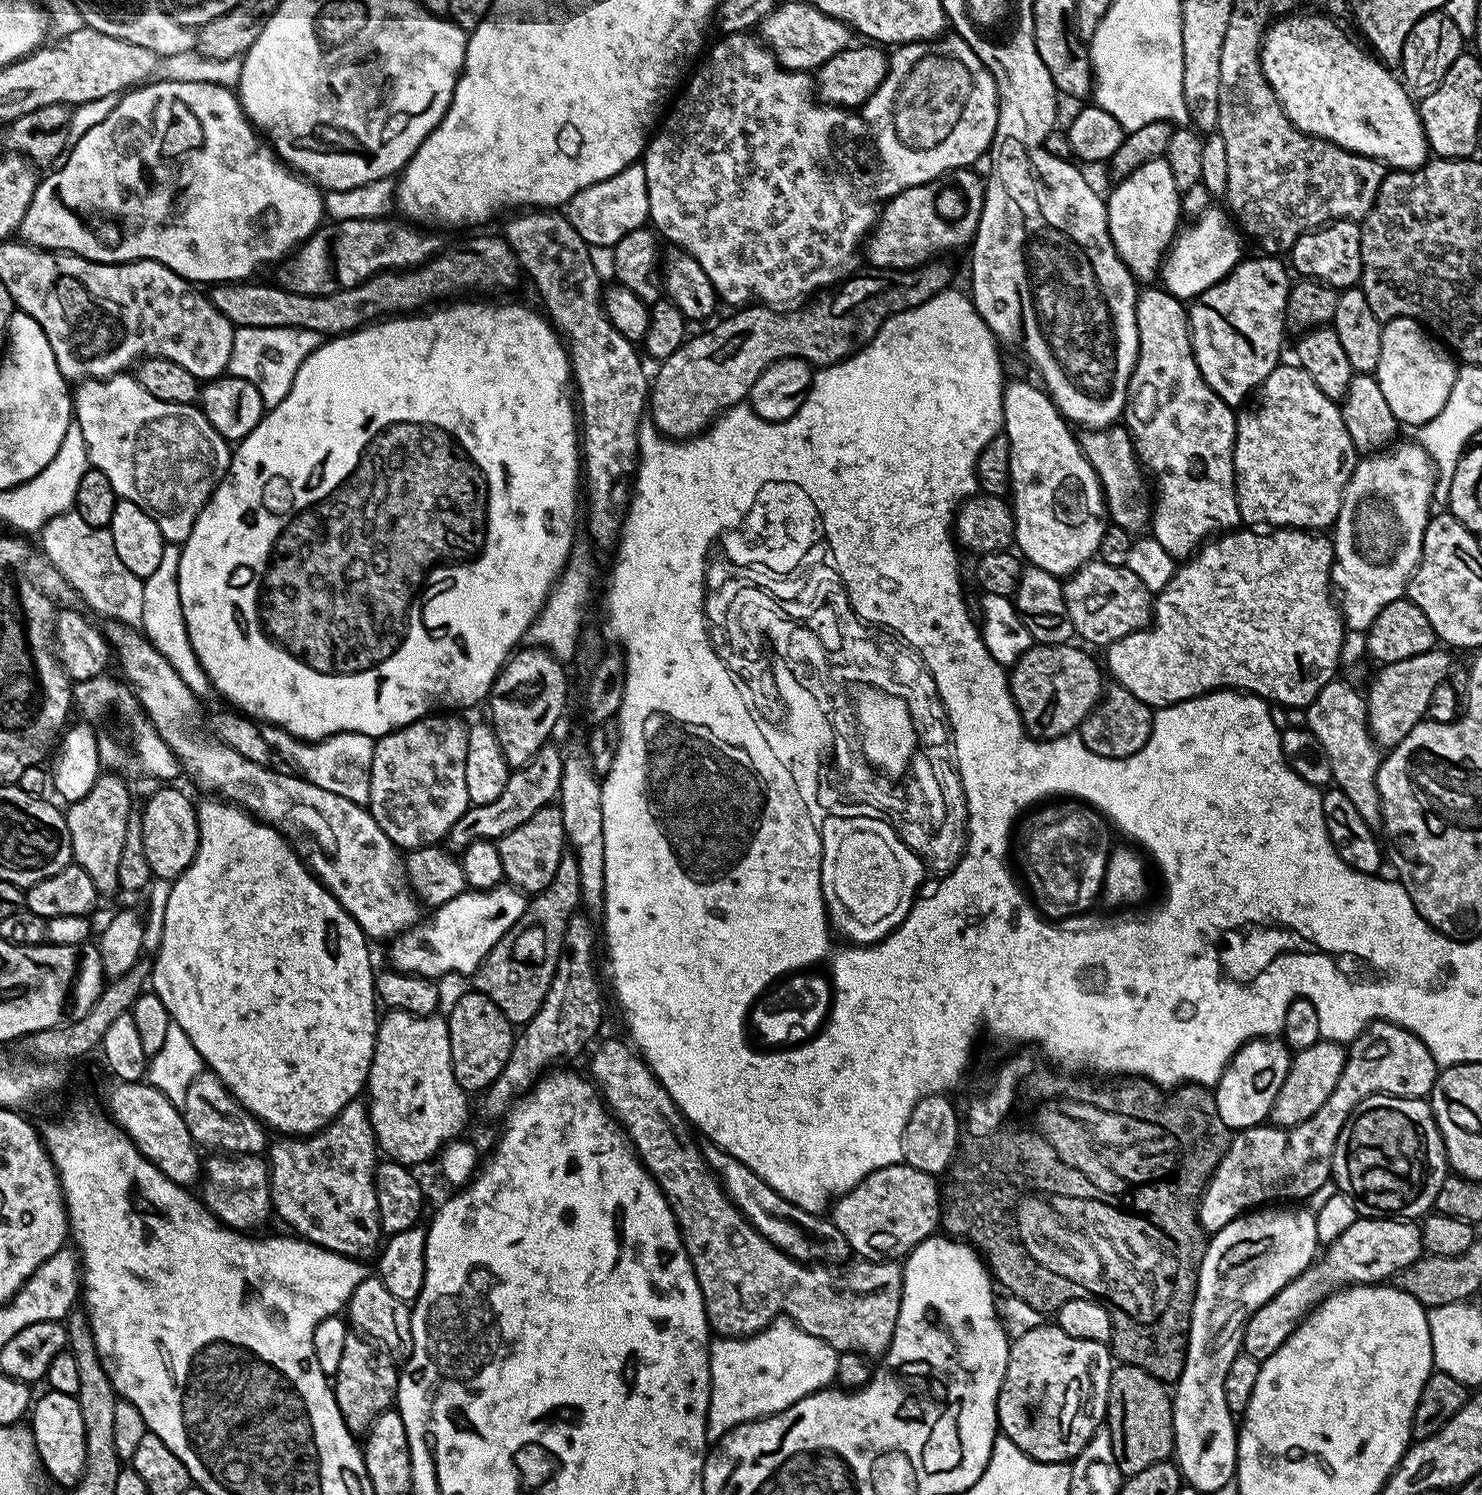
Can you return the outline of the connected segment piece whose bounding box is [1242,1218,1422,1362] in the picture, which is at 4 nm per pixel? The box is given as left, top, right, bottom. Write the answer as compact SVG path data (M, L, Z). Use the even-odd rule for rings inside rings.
M1358 1218L1352 1226L1346 1226L1346 1230L1335 1233L1333 1240L1336 1241L1329 1246L1324 1260L1322 1256L1313 1262L1249 1318L1244 1331L1243 1355L1253 1356L1261 1362L1270 1358L1270 1354L1274 1354L1274 1350L1278 1350L1286 1338L1290 1338L1304 1317L1333 1292L1353 1284L1391 1281L1396 1273L1419 1260L1422 1255L1420 1229L1407 1220Z

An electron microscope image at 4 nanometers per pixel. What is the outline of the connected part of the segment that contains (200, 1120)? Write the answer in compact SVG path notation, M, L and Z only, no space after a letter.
M207 1070L200 1072L196 1080L190 1082L189 1088L186 1089L186 1102L182 1105L182 1111L193 1141L201 1149L209 1148L207 1150L209 1153L259 1156L265 1151L265 1125L261 1124L256 1117L251 1116L212 1072Z

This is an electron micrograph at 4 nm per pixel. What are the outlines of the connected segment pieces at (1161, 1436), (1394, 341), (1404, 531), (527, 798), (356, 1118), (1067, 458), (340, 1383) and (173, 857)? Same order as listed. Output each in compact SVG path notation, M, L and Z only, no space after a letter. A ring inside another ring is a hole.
M1120 1364L1113 1367L1108 1391L1108 1415L1106 1430L1112 1439L1112 1453L1116 1459L1115 1471L1121 1472L1121 1477L1127 1478L1146 1470L1146 1466L1154 1466L1158 1462L1168 1460L1173 1455L1176 1435L1174 1434L1174 1414L1172 1402L1174 1396L1169 1385L1163 1384L1158 1378L1146 1374L1138 1366Z
M1394 318L1382 327L1382 354L1375 370L1382 395L1401 424L1424 425L1439 414L1454 387L1458 364L1453 353L1419 320Z
M1396 442L1387 450L1357 459L1356 469L1344 488L1342 506L1330 532L1332 542L1332 587L1338 597L1338 607L1349 629L1363 633L1382 614L1390 602L1405 595L1408 579L1420 564L1422 538L1430 519L1428 507L1433 507L1437 470L1419 442Z
M543 744L529 764L509 771L506 786L502 786L502 794L498 794L494 802L469 807L468 811L462 814L462 818L458 818L447 829L446 844L453 853L463 854L466 846L479 840L495 842L502 839L506 834L510 834L510 830L522 826L522 822L527 822L538 810L542 810L559 797L564 758L561 749L556 749L554 744Z
M363 1099L350 1101L313 1136L284 1136L273 1144L271 1141L266 1161L271 1211L280 1215L297 1237L353 1258L365 1258L381 1247L378 1198L374 1194L378 1145Z
M1016 380L1004 390L1003 435L1010 438L1010 503L1016 519L1015 547L1019 555L1033 568L1067 578L1080 571L1100 551L1106 527L1106 505L1100 480L1084 457L1077 433L1072 433L1069 421L1056 408L1043 387L1035 388L1024 380Z
M350 1334L338 1361L334 1377L336 1405L353 1434L367 1433L368 1427L395 1405L400 1373L397 1361L389 1352L377 1346L367 1336Z
M160 786L160 789L139 809L142 822L142 850L150 862L153 877L173 881L186 871L198 850L198 821L196 804L180 788Z

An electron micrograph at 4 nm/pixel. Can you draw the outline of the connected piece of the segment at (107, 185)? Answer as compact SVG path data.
M156 80L125 91L117 99L114 110L110 110L110 114L106 114L106 118L102 118L102 122L98 122L94 130L86 130L86 134L82 134L82 138L78 138L78 142L67 149L62 163L56 167L51 169L53 172L45 180L43 177L36 185L34 198L18 229L19 239L23 243L32 244L35 248L44 248L48 252L73 252L75 256L99 264L131 264L134 260L153 260L174 270L174 274L178 274L183 280L195 282L200 286L212 286L217 282L247 281L251 277L248 275L258 271L263 264L275 265L295 252L304 241L315 234L326 216L321 189L289 168L277 156L271 144L262 142L244 113L239 95L233 89L206 82Z

